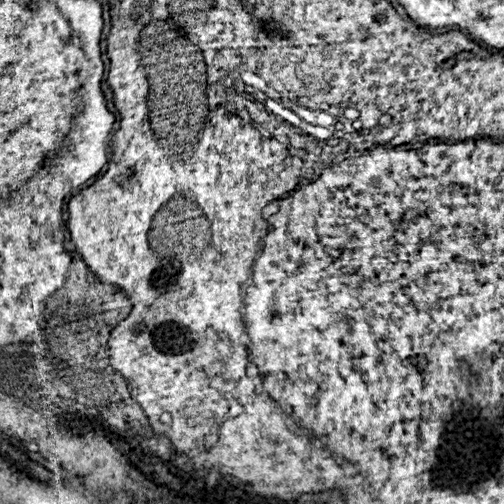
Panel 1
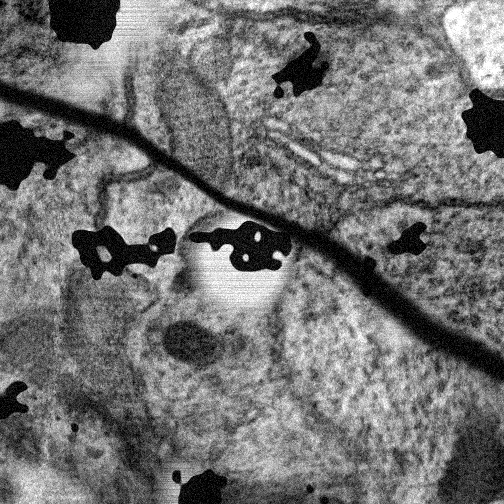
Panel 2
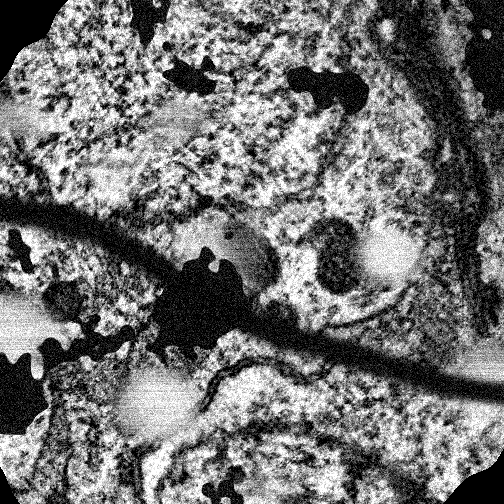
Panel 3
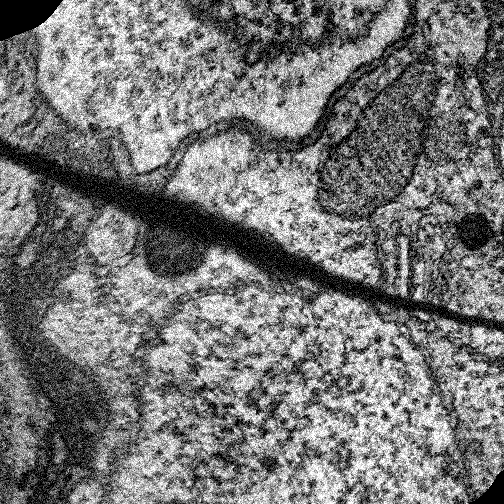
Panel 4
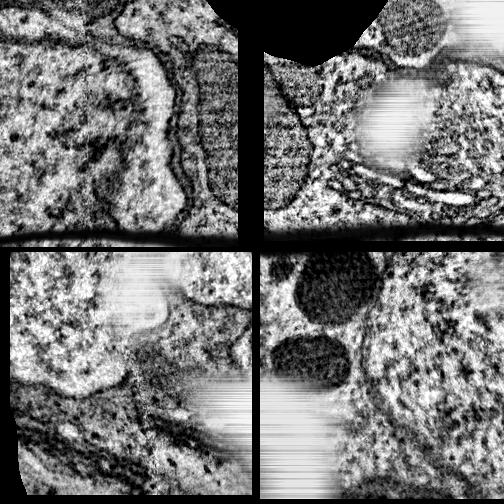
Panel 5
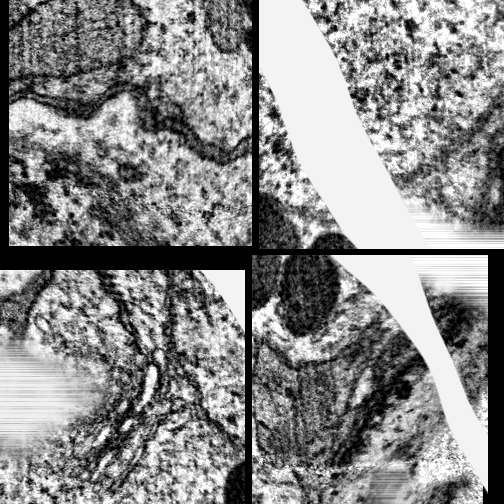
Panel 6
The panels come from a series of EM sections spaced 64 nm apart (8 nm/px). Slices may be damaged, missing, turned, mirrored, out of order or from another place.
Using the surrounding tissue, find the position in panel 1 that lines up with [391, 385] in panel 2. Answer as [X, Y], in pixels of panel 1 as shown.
[370, 387]

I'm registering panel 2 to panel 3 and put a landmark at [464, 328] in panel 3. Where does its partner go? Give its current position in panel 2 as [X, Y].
[75, 369]

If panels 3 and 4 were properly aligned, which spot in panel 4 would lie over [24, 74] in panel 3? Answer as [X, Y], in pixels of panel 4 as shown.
[450, 464]

